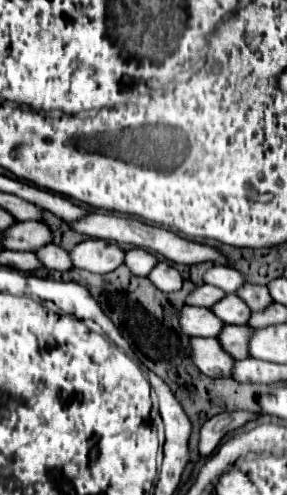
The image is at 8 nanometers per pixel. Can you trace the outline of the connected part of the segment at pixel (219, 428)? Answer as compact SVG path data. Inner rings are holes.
M222 412L210 420L206 420L198 432L198 452L200 456L210 456L210 452L218 446L218 442L222 440L222 436L230 430L240 428L242 424L246 424L252 418L258 418L260 414L252 414L252 412Z

